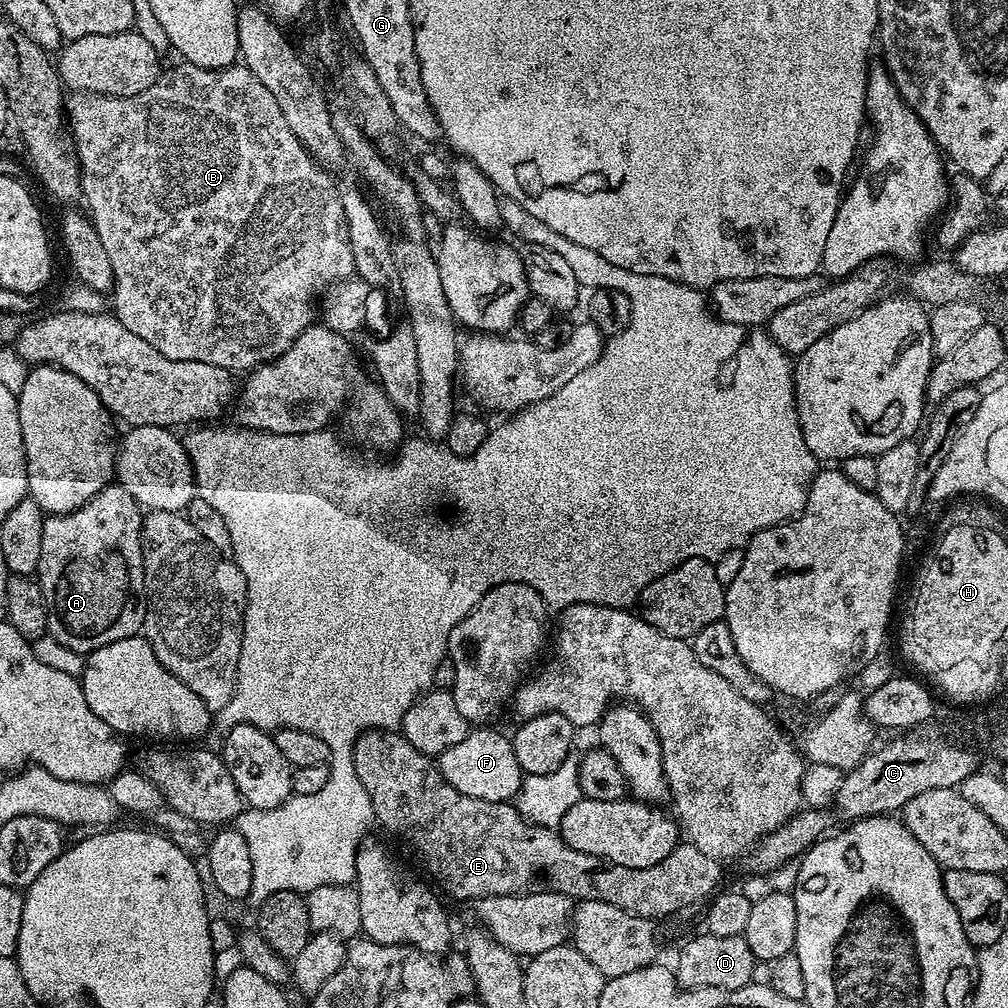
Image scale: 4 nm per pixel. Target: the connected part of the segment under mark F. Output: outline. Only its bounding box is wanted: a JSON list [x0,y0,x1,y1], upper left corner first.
[438,727,526,804]

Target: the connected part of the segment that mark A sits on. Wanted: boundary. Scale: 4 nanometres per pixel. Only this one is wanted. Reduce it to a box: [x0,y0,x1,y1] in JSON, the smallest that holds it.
[35,482,144,654]

